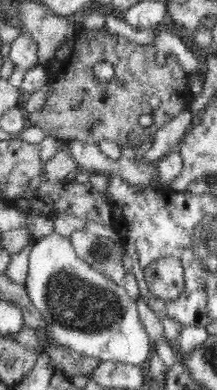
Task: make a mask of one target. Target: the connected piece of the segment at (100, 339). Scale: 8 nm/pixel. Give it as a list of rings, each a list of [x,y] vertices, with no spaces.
[[[56,232],[48,234],[36,240],[30,250],[28,278],[25,285],[32,304],[45,319],[43,331],[38,333],[37,346],[40,347],[40,354],[46,355],[49,352],[51,341],[58,347],[72,349],[82,356],[96,361],[116,361],[125,365],[140,365],[150,356],[150,338],[140,322],[136,303],[130,299],[123,284],[102,275],[102,272],[94,270],[85,260],[80,259],[71,246],[68,238],[60,236]]]

